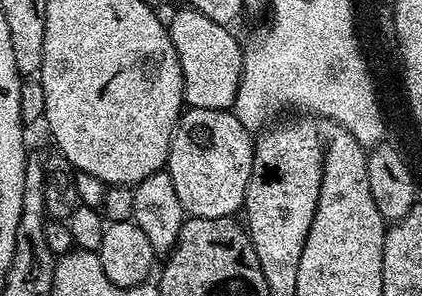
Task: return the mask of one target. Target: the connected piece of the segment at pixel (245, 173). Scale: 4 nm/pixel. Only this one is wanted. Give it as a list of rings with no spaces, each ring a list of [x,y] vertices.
[[[191,107],[183,114],[170,139],[166,167],[187,216],[195,219],[234,217],[243,210],[252,177],[254,140],[251,128],[244,126],[233,110]]]

